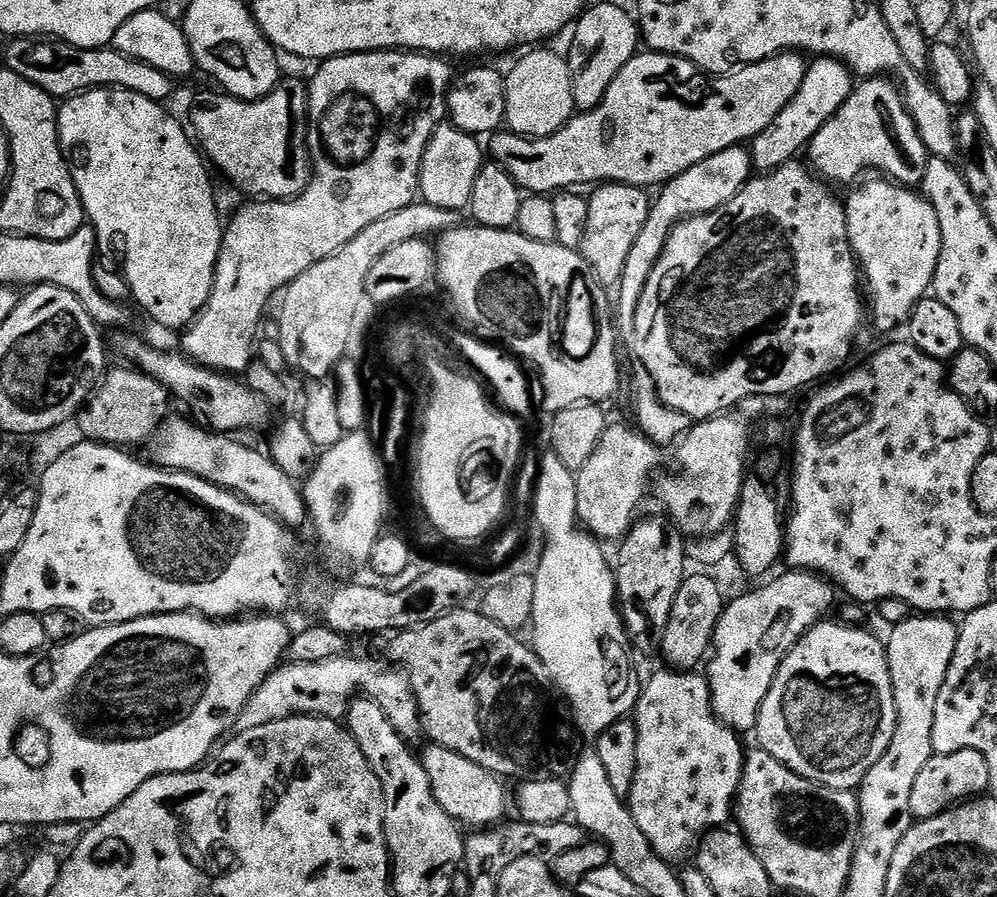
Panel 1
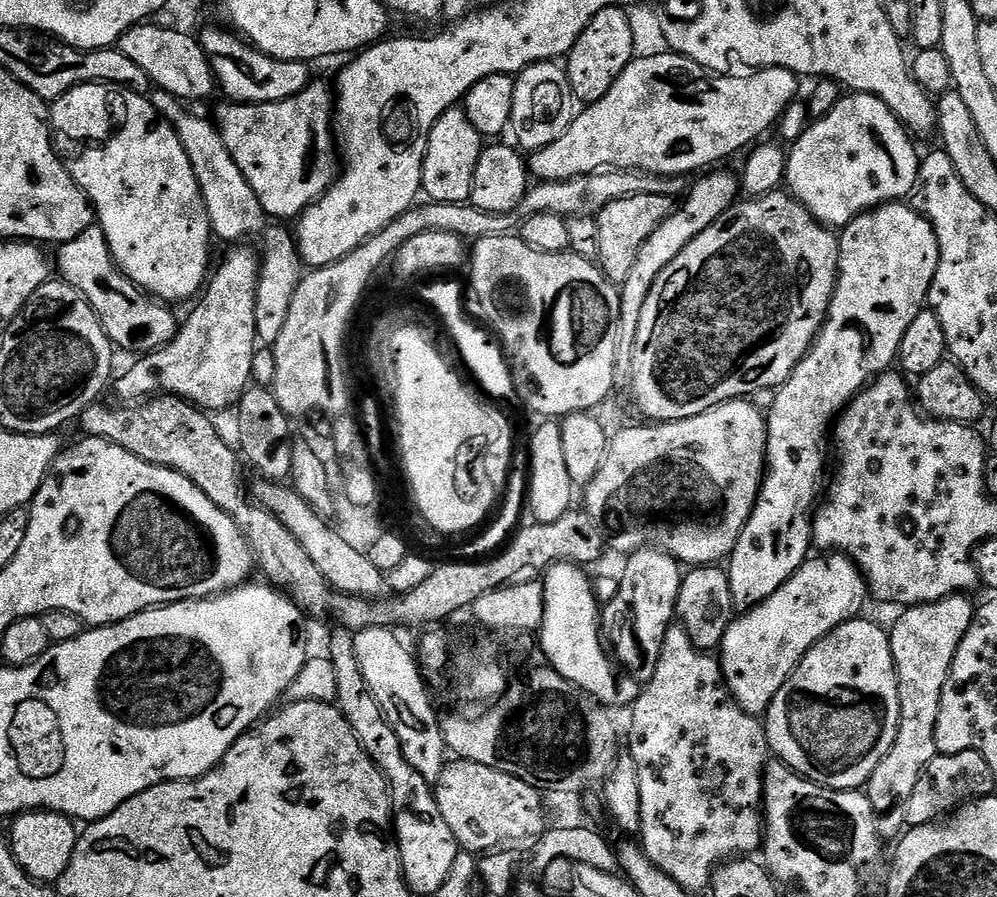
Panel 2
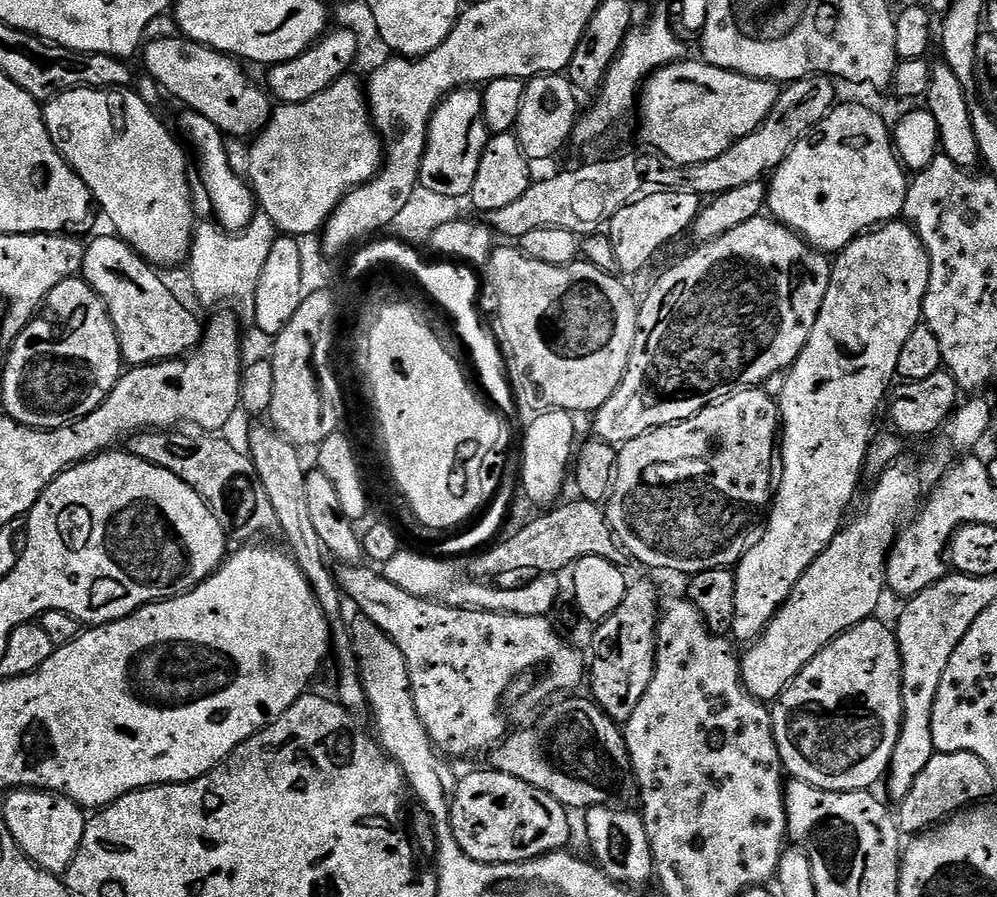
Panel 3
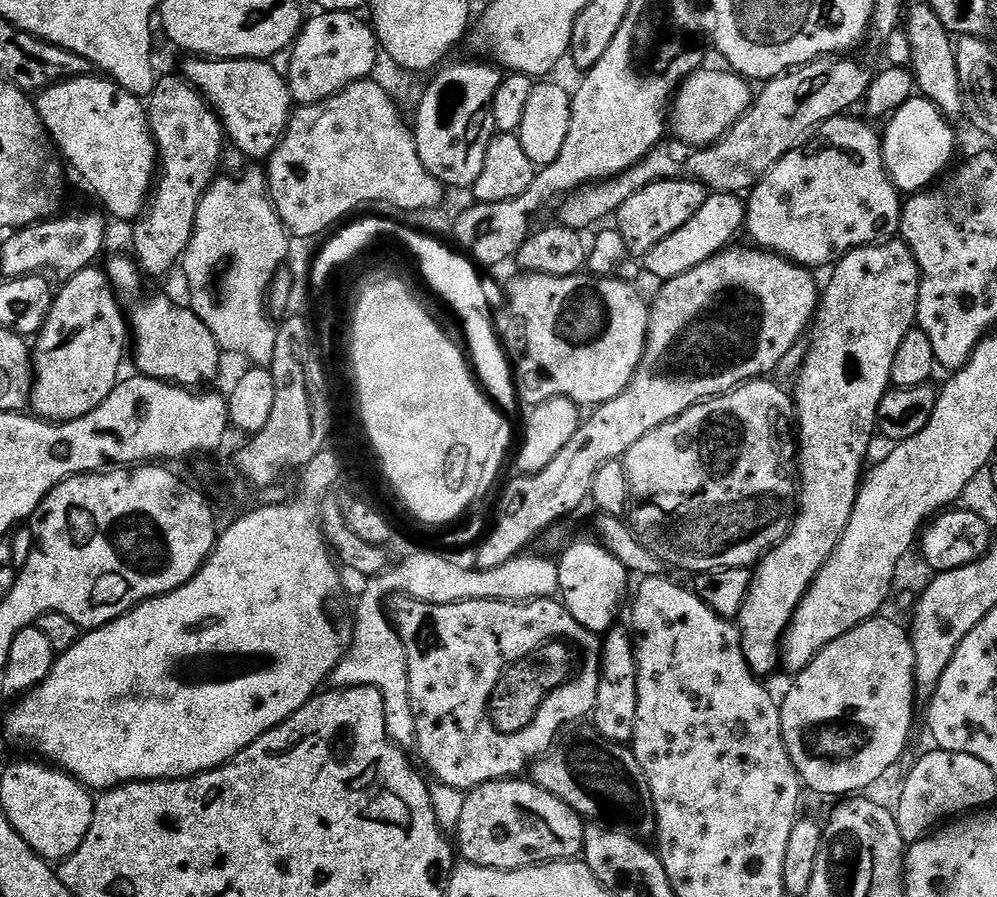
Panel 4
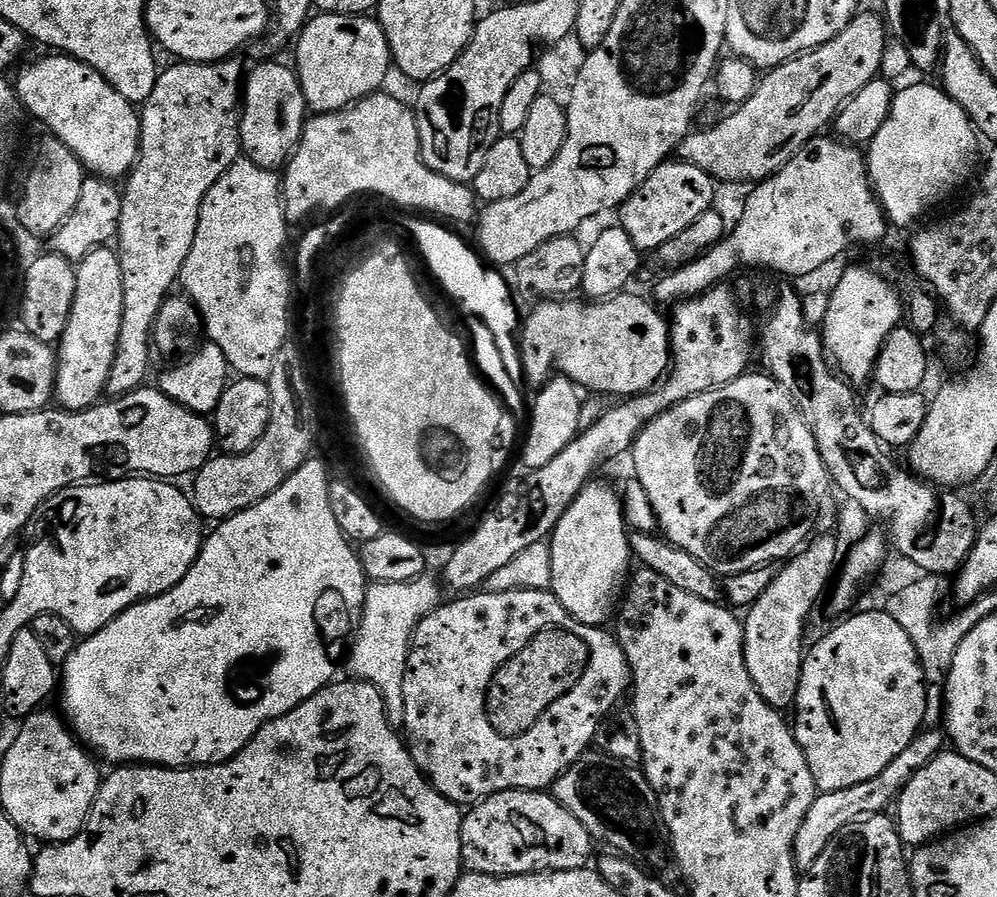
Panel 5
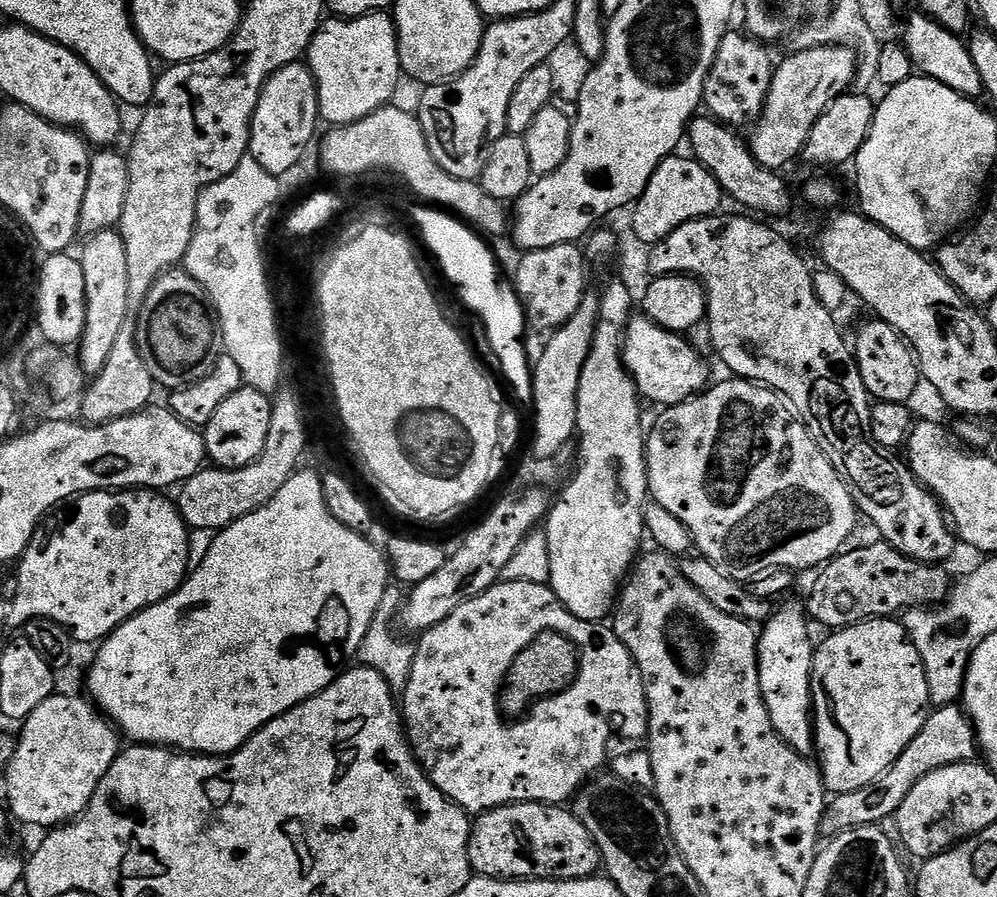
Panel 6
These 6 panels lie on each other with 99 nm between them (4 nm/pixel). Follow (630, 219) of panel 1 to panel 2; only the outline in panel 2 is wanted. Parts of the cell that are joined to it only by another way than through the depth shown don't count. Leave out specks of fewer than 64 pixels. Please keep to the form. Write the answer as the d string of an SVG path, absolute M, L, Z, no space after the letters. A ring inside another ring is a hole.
M646 194L618 198L618 202L610 202L606 210L595 217L598 226L598 267L604 277L617 286L626 282L630 270L634 267L634 258L638 258L638 250L642 250L642 242L658 230L661 222L672 213L674 200L671 196Z

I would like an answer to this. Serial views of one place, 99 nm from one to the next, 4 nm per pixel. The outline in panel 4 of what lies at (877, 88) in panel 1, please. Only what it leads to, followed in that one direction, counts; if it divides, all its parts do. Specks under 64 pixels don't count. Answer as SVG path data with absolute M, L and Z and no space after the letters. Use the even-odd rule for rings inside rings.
M852 114L830 118L815 129L807 143L789 150L767 176L756 183L746 196L746 236L748 232L752 239L749 241L755 247L784 256L802 268L817 270L835 265L856 248L891 240L899 233L902 193L896 189L884 168L881 133L875 132L871 128L873 125L868 124L855 120Z

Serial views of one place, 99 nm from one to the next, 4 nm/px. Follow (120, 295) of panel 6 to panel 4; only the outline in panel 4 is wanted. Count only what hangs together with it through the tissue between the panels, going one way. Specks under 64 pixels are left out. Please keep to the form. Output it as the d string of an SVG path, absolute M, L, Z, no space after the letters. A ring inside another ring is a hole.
M103 267L82 270L63 281L62 287L55 293L50 314L31 349L30 408L39 419L49 422L77 420L90 414L116 389L122 376L124 343L130 340L125 313L120 313L122 305Z

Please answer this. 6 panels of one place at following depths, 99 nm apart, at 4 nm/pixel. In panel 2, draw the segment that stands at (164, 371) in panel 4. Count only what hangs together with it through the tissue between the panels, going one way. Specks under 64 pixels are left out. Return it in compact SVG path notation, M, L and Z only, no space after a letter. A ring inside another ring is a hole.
M98 226L86 229L82 234L78 234L78 238L74 238L69 244L59 245L60 252L54 256L54 268L58 271L59 279L65 284L69 284L74 290L78 290L82 294L82 298L86 298L86 302L90 302L90 306L96 312L97 318L102 322L102 326L106 330L106 334L112 340L113 345L117 349L120 348L124 352L136 352L135 354L147 354L157 352L160 348L165 348L168 343L176 336L178 327L178 316L171 312L171 307L165 306L161 301L151 297L148 293L143 292L134 282L130 282L130 278L126 278L126 274L114 262L114 258L110 254L110 246L106 242L106 234Z

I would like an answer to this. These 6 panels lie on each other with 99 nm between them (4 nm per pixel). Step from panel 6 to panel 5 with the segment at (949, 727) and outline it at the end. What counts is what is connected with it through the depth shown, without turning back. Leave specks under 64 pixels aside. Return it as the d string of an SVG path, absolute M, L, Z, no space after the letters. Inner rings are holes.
M921 731L916 739L910 742L910 746L906 750L902 750L902 754L898 754L898 758L894 758L894 762L890 762L890 766L886 766L886 770L882 770L882 774L878 774L866 782L858 782L858 786L850 786L833 792L820 792L798 830L798 838L794 846L794 862L797 873L807 874L814 866L814 862L818 862L822 850L826 850L829 842L845 826L853 824L855 820L879 816L885 810L891 809L901 790L910 782L912 775L918 770L922 770L922 766L929 764L934 757L945 751L945 748L946 736L943 731Z

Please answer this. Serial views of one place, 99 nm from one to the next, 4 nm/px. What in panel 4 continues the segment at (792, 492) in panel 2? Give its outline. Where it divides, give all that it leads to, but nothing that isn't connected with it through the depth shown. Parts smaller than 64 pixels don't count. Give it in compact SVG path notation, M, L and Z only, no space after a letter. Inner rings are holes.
M899 238L883 241L879 244L866 244L863 248L856 248L852 252L846 253L842 259L836 261L831 269L832 277L828 280L828 285L823 285L820 303L816 309L814 323L810 328L811 344L809 354L805 358L799 375L794 380L794 403L796 406L795 423L798 425L798 511L796 519L792 521L792 529L788 531L788 536L781 544L770 549L770 551L760 559L755 565L752 585L746 594L746 602L742 606L738 617L738 627L740 630L740 641L742 642L742 654L746 654L748 669L757 678L765 678L771 674L775 668L779 667L782 658L782 641L784 631L790 626L802 598L808 592L808 587L814 582L814 578L822 570L822 566L834 554L842 534L846 530L846 522L850 522L850 514L854 510L856 496L860 492L862 483L862 473L865 471L866 463L864 459L868 456L868 447L872 444L872 435L875 437L878 432L876 419L878 418L878 406L882 406L882 398L890 391L892 382L892 367L894 366L894 354L898 354L898 346L902 346L902 338L916 324L916 307L918 306L918 290L920 289L920 267L916 265L914 254L908 245Z

